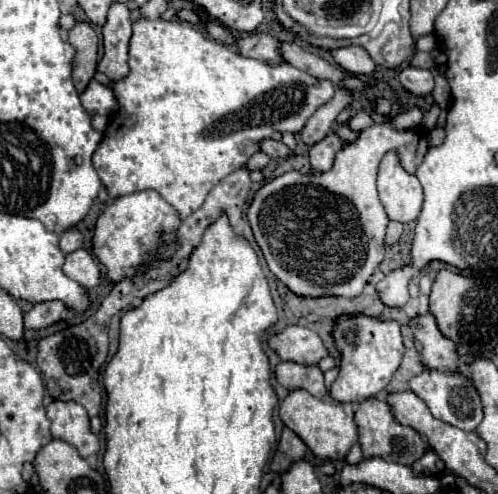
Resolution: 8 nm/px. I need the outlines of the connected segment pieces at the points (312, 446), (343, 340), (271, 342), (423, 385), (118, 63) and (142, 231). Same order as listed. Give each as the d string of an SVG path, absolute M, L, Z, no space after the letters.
M294 389L286 395L286 399L280 403L280 419L282 423L292 429L306 445L308 449L324 459L324 461L338 461L344 459L348 449L352 447L352 443L358 441L356 435L356 423L352 417L348 417L344 413L344 407L340 403L334 403L330 399L316 399L314 395L310 395L304 389Z
M340 315L334 321L332 337L340 351L340 373L332 383L330 397L340 403L364 401L378 395L390 383L394 371L400 367L404 355L404 343L400 325L396 321L384 321L370 315Z
M288 325L284 331L268 337L268 347L276 351L282 361L294 361L304 365L316 365L322 357L326 357L326 349L320 337L298 325Z
M424 371L410 381L410 389L428 405L430 413L444 423L450 423L462 431L474 431L482 421L480 395L474 383L464 375L452 375L444 371Z
M114 1L108 11L108 21L102 27L104 35L104 57L98 63L102 71L112 81L120 81L130 73L128 67L128 41L132 35L130 7L126 3Z
M136 191L130 195L114 197L104 203L92 237L92 253L106 269L106 279L110 283L120 283L126 277L136 277L146 273L154 261L168 261L178 251L178 241L164 241L164 235L176 233L182 225L178 211L166 203L156 191Z

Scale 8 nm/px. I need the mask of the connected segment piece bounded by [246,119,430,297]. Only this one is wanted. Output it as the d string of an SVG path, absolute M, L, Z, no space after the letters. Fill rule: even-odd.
M390 119L362 129L358 139L346 143L334 159L334 167L326 173L312 173L304 175L298 171L288 171L272 181L264 183L260 191L254 195L248 207L248 221L254 231L254 239L260 245L268 269L286 285L290 291L306 297L320 297L320 295L342 295L342 297L356 297L362 293L364 285L370 281L370 275L378 269L384 259L384 235L388 227L388 215L380 205L376 193L376 175L382 157L388 151L394 151L400 159L400 165L414 175L418 165L422 163L424 155L428 153L428 129L418 125L412 129L398 131L392 127Z

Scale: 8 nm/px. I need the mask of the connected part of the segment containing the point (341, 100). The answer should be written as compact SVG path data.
M338 89L336 95L334 95L326 105L322 105L322 107L306 121L306 125L304 125L302 133L300 133L302 143L308 145L308 147L312 147L312 145L316 145L318 141L322 141L322 139L328 135L330 127L336 123L336 117L340 115L340 111L342 111L350 101L352 101L352 93L346 91L346 89Z

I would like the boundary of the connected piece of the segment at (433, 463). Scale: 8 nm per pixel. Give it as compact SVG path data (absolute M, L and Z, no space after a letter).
M426 453L422 459L418 459L412 469L418 473L418 475L424 475L424 477L430 477L430 475L438 475L444 471L444 463L436 457L436 453Z

